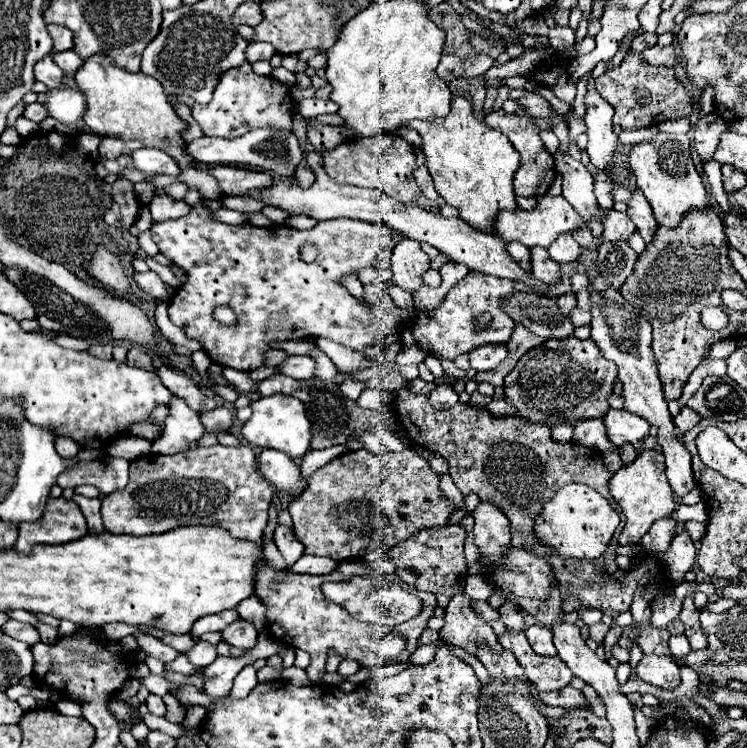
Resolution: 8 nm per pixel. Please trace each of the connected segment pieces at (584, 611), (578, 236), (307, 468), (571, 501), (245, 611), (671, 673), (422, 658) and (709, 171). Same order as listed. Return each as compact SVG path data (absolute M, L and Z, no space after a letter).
M582 607L577 611L586 625L593 625L601 621L604 613L599 609Z
M585 226L585 228L577 228L577 232L573 232L573 238L581 244L581 246L599 246L599 240L593 240L593 236L591 236L591 230Z
M343 444L343 446L331 446L327 450L309 450L305 456L303 456L303 462L301 462L301 474L305 480L309 480L309 476L319 470L321 466L325 466L327 462L331 462L333 458L341 456L341 454L347 454L349 452L349 446Z
M567 484L543 506L535 522L535 532L543 544L549 544L565 558L597 558L609 546L617 526L619 514L599 492L585 484Z
M257 596L243 600L236 610L241 618L249 620L249 622L254 624L258 632L263 632L267 629L266 606Z
M645 654L635 666L635 676L641 678L643 682L667 690L677 688L681 682L679 666L669 656L657 656L657 654Z
M439 638L437 642L433 642L433 644L429 644L429 646L419 646L419 648L411 654L409 662L413 662L413 664L427 664L427 662L435 656L437 648L441 648L441 644L443 644L443 640Z
M709 160L709 162L703 164L703 170L705 170L705 176L707 176L707 182L709 182L711 194L715 196L717 204L721 206L723 212L729 212L727 196L725 196L725 190L723 190L723 186L721 186L721 164L717 164L715 160Z

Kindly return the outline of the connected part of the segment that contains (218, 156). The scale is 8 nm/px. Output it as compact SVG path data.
M251 130L245 136L237 140L225 140L225 138L209 138L203 136L191 144L187 144L185 154L193 164L207 164L207 166L217 166L219 162L235 162L235 164L249 164L249 166L259 166L263 170L271 170L279 176L293 176L297 164L303 160L299 142L293 132L289 130Z

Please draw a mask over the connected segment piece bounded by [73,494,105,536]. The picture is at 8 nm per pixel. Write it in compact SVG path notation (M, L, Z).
M75 494L73 500L79 504L85 520L87 520L87 528L89 528L89 534L103 534L105 532L105 526L101 524L101 514L99 514L99 508L101 508L101 500L99 498L85 498L85 496L79 496Z

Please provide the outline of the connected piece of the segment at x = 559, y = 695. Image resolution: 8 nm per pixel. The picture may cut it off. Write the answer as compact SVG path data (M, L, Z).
M565 686L555 692L539 692L537 698L547 706L567 706L567 708L583 706L583 702L585 702L581 690L575 690L571 686Z

